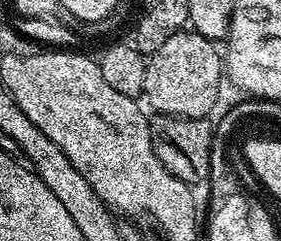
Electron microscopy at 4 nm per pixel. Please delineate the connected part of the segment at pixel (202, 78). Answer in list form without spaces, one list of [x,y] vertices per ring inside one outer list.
[[[183,29],[168,37],[168,41],[147,58],[142,95],[157,114],[189,119],[204,119],[211,114],[209,111],[218,103],[222,79],[224,83],[224,55],[214,47],[217,47],[215,40],[206,39],[193,29]]]

